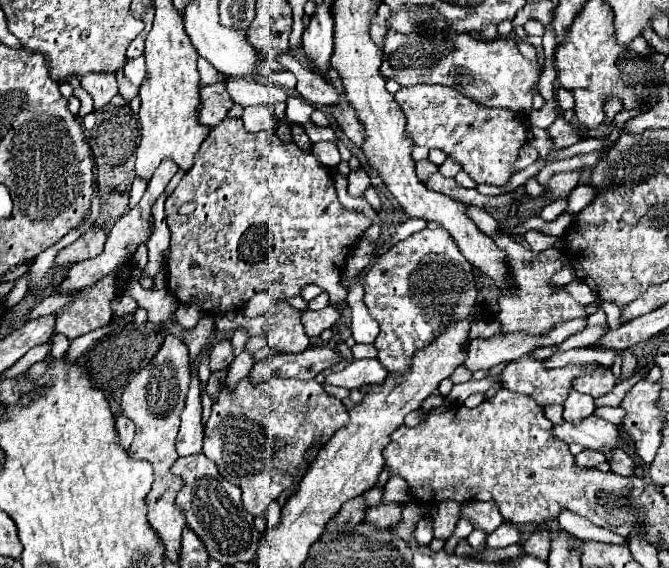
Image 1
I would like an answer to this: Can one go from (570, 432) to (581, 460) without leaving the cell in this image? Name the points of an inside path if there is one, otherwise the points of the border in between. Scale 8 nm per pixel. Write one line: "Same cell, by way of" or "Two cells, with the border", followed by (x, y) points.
Two cells, with the border (585, 449), (599, 450), (600, 452), (604, 453)

